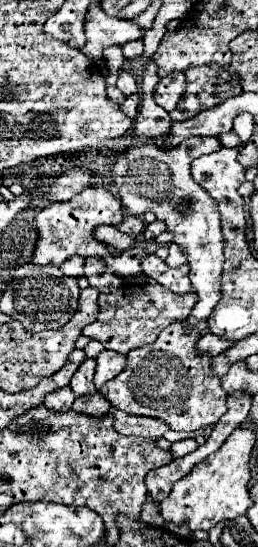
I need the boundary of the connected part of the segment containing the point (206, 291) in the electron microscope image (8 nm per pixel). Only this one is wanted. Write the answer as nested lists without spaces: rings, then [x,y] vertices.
[[[153,60],[143,70],[141,104],[139,104],[139,112],[135,118],[133,144],[125,152],[117,154],[111,166],[111,176],[113,176],[113,184],[117,186],[117,194],[121,198],[123,208],[133,216],[153,212],[159,220],[167,224],[167,228],[175,234],[175,242],[187,254],[189,266],[191,266],[189,280],[199,296],[189,318],[185,320],[187,330],[193,330],[195,324],[207,322],[215,304],[221,298],[225,238],[221,234],[221,224],[219,224],[221,220],[219,220],[215,198],[209,198],[209,194],[193,182],[189,168],[195,158],[211,154],[221,145],[215,137],[193,136],[193,138],[187,138],[181,146],[173,146],[173,150],[161,150],[157,146],[157,138],[165,138],[165,134],[169,132],[169,124],[171,124],[169,114],[161,106],[157,106],[157,102],[153,100],[153,90],[159,82],[157,70],[159,66],[155,66]]]

